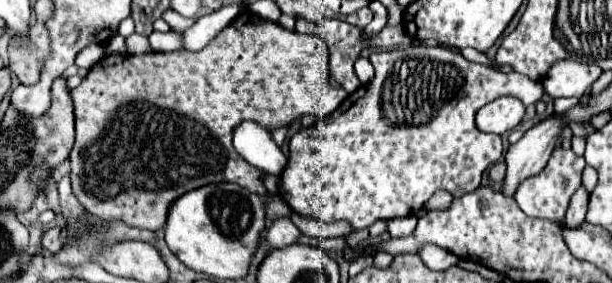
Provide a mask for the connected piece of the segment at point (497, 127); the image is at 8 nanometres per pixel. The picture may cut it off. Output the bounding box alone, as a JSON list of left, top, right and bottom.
[477,96,525,134]

